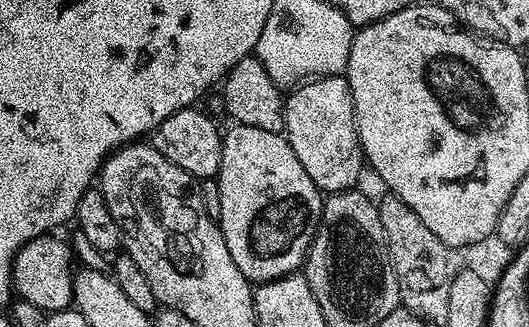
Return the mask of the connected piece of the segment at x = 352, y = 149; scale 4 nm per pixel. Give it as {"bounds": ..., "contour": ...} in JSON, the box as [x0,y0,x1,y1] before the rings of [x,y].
{"bounds":[283,75,365,194],"contour":[[[346,75],[320,76],[292,87],[285,96],[283,126],[289,146],[293,154],[297,154],[297,162],[305,166],[305,174],[313,178],[320,192],[324,194],[346,192],[358,185],[355,183],[358,182],[363,168],[365,172],[365,161],[363,147],[359,141],[359,131],[355,129],[355,103]]]}

